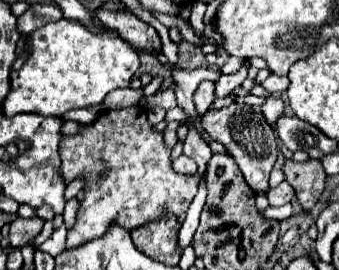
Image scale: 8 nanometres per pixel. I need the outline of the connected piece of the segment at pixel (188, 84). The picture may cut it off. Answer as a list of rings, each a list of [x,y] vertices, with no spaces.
[[[150,51],[158,63],[170,71],[172,79],[176,81],[178,85],[178,93],[176,93],[176,99],[178,99],[178,105],[192,117],[198,117],[196,109],[194,109],[194,103],[192,103],[192,95],[198,87],[198,83],[202,81],[212,81],[216,83],[221,75],[220,72],[214,71],[214,69],[208,69],[208,67],[198,67],[198,69],[178,69],[174,67],[160,51]]]

